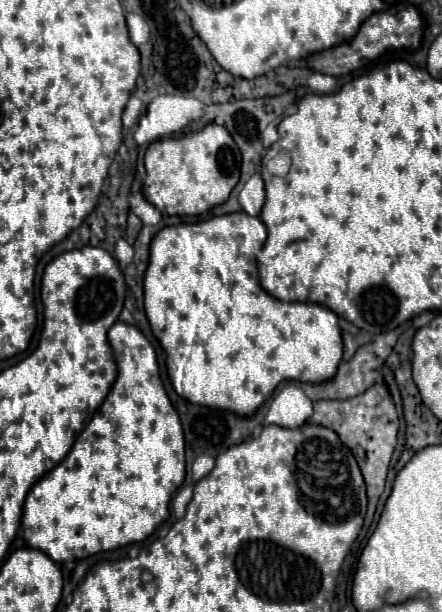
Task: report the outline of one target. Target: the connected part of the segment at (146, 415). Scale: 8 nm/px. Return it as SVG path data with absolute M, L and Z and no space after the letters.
M115 322L107 336L119 368L117 380L91 422L77 436L69 454L29 490L23 506L25 540L29 546L45 550L55 562L81 560L103 550L115 550L127 542L141 542L167 520L171 498L185 478L183 428L165 394L151 342L137 326L125 322Z

